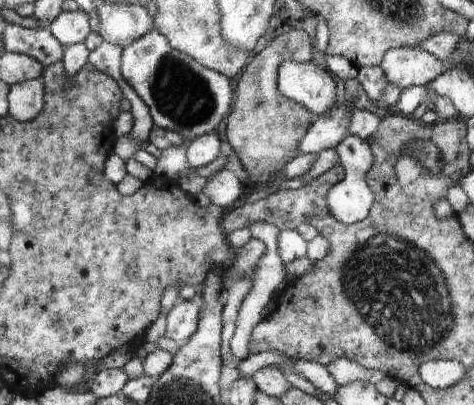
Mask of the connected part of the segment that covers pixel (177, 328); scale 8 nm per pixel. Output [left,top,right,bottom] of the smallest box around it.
[166,300,199,347]

